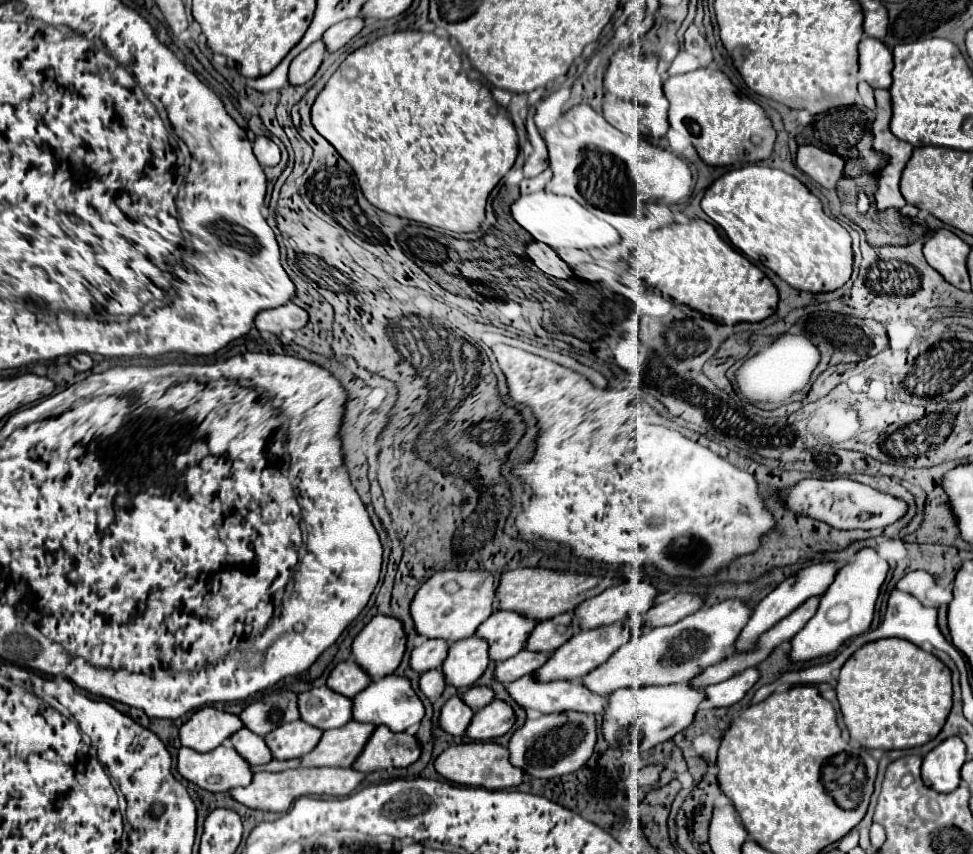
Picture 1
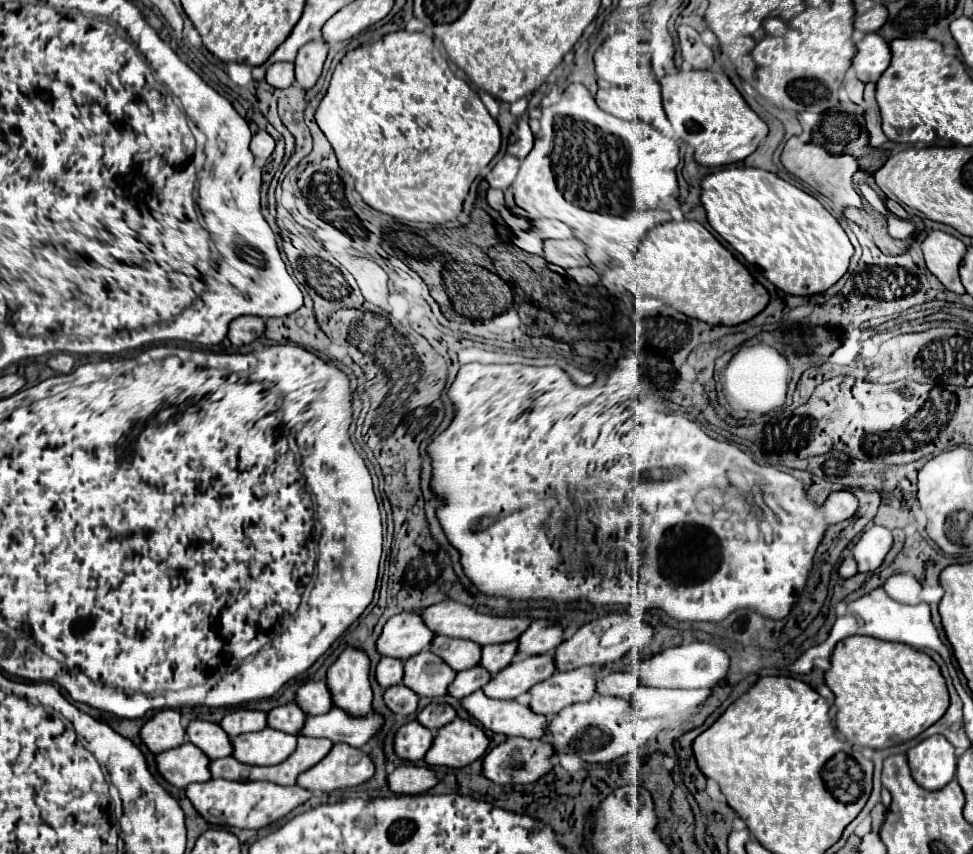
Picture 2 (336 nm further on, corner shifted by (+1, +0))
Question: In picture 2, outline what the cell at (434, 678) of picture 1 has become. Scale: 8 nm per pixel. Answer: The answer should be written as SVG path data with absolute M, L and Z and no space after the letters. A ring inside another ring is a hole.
M396 684L384 692L384 702L394 714L408 716L414 714L418 708L418 694L404 684Z

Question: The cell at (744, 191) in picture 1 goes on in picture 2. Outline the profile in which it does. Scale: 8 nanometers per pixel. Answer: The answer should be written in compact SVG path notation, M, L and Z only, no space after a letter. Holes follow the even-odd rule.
M748 166L712 172L702 180L702 206L706 208L710 226L750 264L760 266L763 276L786 294L822 294L828 288L832 288L848 270L854 246L848 240L842 226L838 224L838 220L814 196L802 192L800 188L788 184L772 172Z

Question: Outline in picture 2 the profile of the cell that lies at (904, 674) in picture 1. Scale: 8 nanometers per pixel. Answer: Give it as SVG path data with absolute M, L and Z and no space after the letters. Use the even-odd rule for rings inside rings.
M850 636L836 644L826 684L836 696L836 728L850 744L874 750L908 742L936 724L950 706L950 694L938 664L924 652L900 642Z

